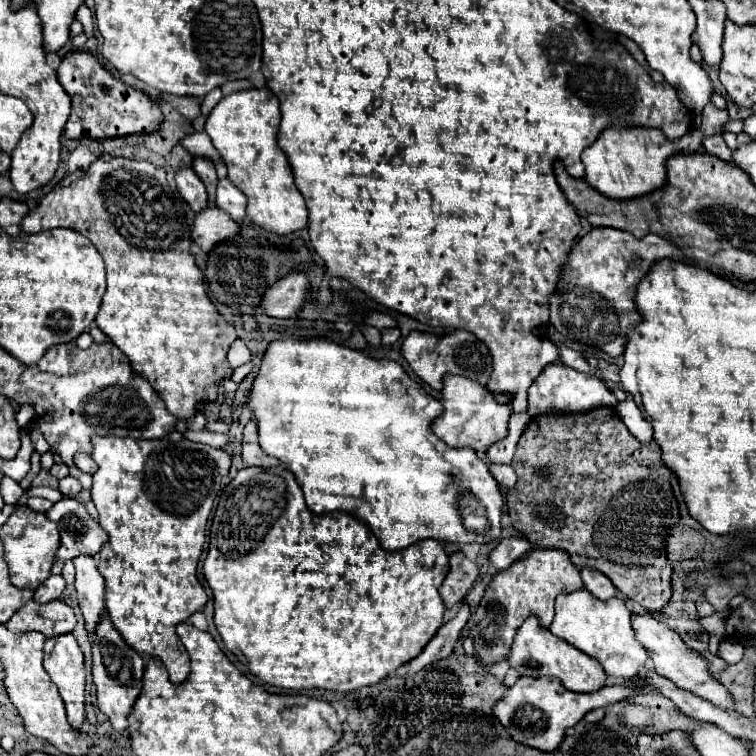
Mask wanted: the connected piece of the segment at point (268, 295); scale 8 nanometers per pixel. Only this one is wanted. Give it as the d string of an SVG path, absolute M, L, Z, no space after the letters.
M297 271L297 273L289 273L287 277L271 285L263 293L263 299L259 305L263 307L263 313L267 317L289 319L297 315L307 293L309 293L309 277Z

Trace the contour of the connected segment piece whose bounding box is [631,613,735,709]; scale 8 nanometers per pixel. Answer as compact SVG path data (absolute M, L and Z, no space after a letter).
M643 613L643 615L631 615L631 625L633 625L633 631L635 631L635 637L637 641L649 651L653 653L653 665L655 665L655 671L667 679L671 679L679 689L687 689L707 701L711 701L713 705L719 705L723 709L733 709L735 701L733 697L727 693L727 689L717 683L709 669L707 669L707 661L695 653L693 649L689 649L685 645L685 641L673 631L669 629L663 621L655 619L651 613Z

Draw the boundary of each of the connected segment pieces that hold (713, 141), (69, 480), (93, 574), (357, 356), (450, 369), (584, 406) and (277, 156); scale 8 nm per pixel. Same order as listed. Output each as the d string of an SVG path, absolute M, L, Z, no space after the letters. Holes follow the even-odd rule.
M711 135L711 137L703 137L703 149L709 153L709 155L717 155L721 157L723 161L731 161L731 149L725 145L723 137L721 135Z
M67 475L67 477L63 477L63 479L59 481L59 491L61 491L63 495L67 495L67 497L77 497L79 491L81 491L81 483L79 483L75 477Z
M77 557L73 563L77 569L77 601L85 619L85 629L89 635L93 635L105 611L105 579L97 571L93 557Z
M279 339L279 341L273 341L261 361L261 369L259 369L259 375L257 379L253 381L253 389L251 389L251 399L249 399L249 405L255 413L255 419L257 419L257 425L259 425L259 445L261 449L271 455L271 457L277 457L281 463L287 465L287 469L291 469L291 473L295 473L295 479L299 481L303 493L305 493L305 501L307 501L307 507L321 515L321 513L331 513L331 511L351 511L353 515L357 515L359 519L363 519L365 523L369 523L371 531L375 533L375 537L379 539L381 547L385 551L397 551L397 549L405 549L409 545L415 545L417 541L423 541L423 539L437 539L437 541L449 541L449 543L489 543L493 539L499 537L501 533L501 525L499 525L499 519L501 519L501 507L503 507L503 497L501 497L501 491L493 479L493 475L489 473L487 463L479 461L477 453L469 447L463 447L463 449L453 449L449 447L447 443L443 443L431 429L431 423L441 417L443 413L443 405L433 399L417 381L411 381L409 375L403 371L403 367L395 361L387 361L387 359L371 359L359 351L353 351L345 345L337 345L333 341L325 341L325 339L309 339L309 341L303 341L303 339ZM433 465L473 465L473 467L461 467L457 471L457 475L451 471L433 471ZM463 491L469 491L471 495L477 497L477 501L485 507L487 511L487 519L489 519L489 529L487 533L471 533L465 529L463 521L461 521L461 515L459 515L459 495Z
M463 329L451 333L451 335L431 335L431 333L419 333L419 331L411 331L411 335L405 339L401 353L405 357L405 361L409 363L409 367L413 369L413 373L425 381L427 385L431 385L431 389L441 391L443 389L443 377L445 375L465 375L481 385L485 385L489 381L491 375L491 355L487 353L487 347L473 335L467 333Z
M551 363L529 387L527 413L531 417L543 415L543 413L587 413L595 407L617 407L617 403L619 401L611 393L611 387L603 379L589 373L575 371L563 363Z
M243 89L223 97L207 117L205 131L229 169L229 179L247 197L247 217L275 235L289 235L307 227L305 199L295 187L287 155L277 145L281 123L279 101L267 89Z

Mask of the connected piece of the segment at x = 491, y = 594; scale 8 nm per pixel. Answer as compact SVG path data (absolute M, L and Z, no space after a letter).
M533 549L509 569L497 573L485 589L475 619L469 619L469 623L465 625L467 635L473 637L475 659L485 667L507 659L513 637L527 617L535 615L539 619L539 625L549 627L553 621L555 597L561 591L573 593L579 589L583 589L583 581L579 581L577 567L571 565L567 553L559 553L557 549Z

